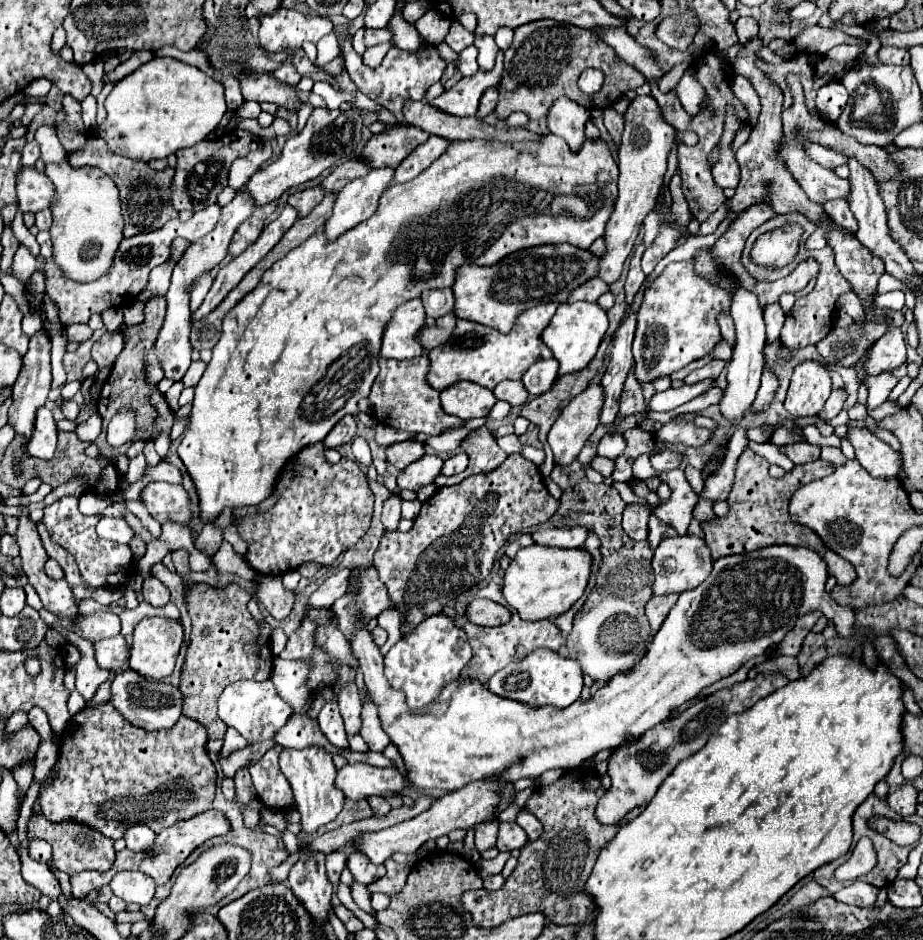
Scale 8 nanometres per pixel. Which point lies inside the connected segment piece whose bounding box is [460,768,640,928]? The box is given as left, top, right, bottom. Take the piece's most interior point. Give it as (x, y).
(551, 874)

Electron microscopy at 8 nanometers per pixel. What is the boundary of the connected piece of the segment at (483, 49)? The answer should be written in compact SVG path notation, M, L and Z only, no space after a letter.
M476 36L474 46L478 48L478 64L482 70L490 70L494 66L494 58L498 52L498 46L492 36Z

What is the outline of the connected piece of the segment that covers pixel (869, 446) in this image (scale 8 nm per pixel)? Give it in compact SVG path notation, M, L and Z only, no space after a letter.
M848 426L846 438L856 450L856 460L876 478L896 478L900 470L900 456L882 440L878 440L866 426Z

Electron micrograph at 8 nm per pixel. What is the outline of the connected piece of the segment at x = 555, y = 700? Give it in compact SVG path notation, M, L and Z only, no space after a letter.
M546 648L534 650L524 660L502 668L488 682L490 692L494 692L502 698L510 698L510 700L524 702L530 706L546 704L546 706L554 706L554 708L566 708L572 702L576 702L580 698L582 686L584 686L582 670L578 668L578 664L574 664L574 660L570 660L570 658L560 658L556 652L546 650Z

